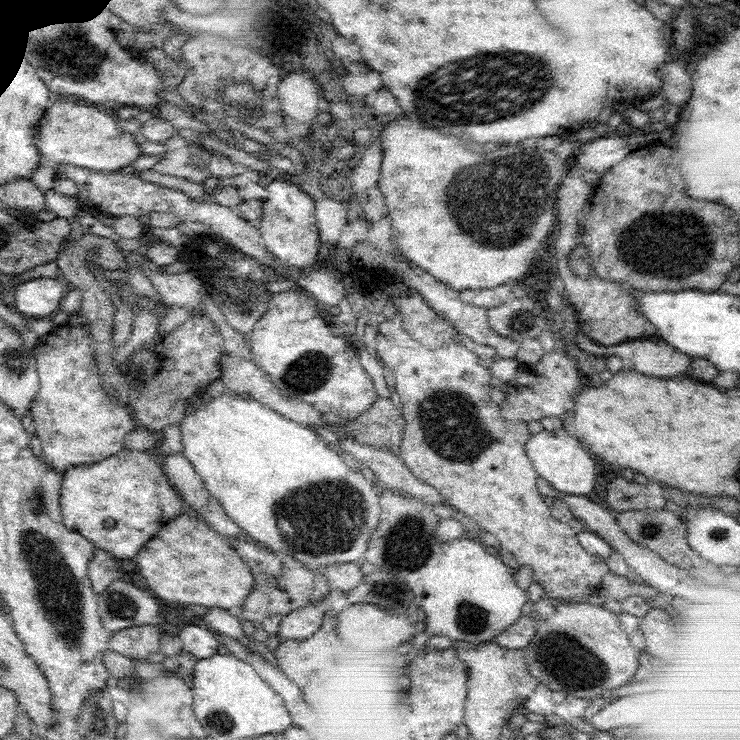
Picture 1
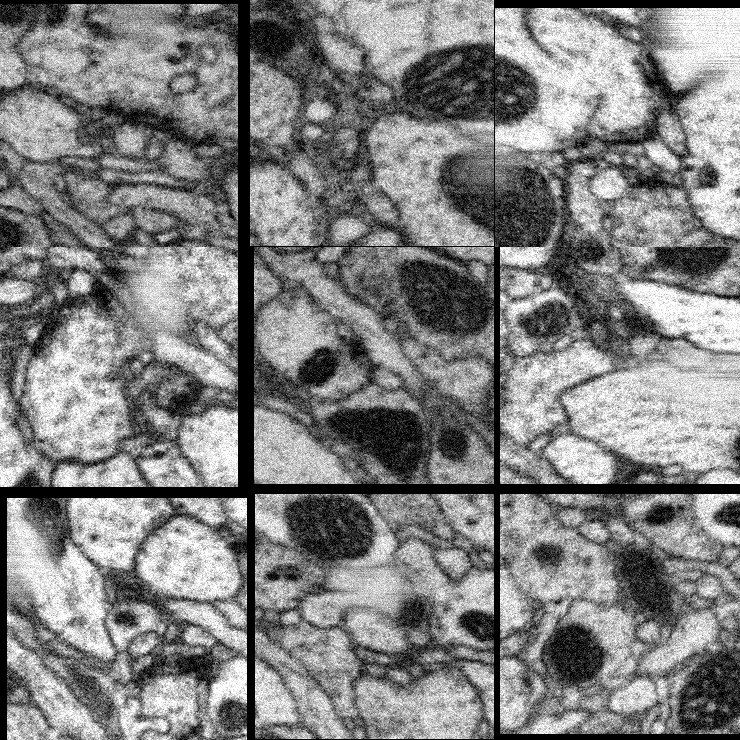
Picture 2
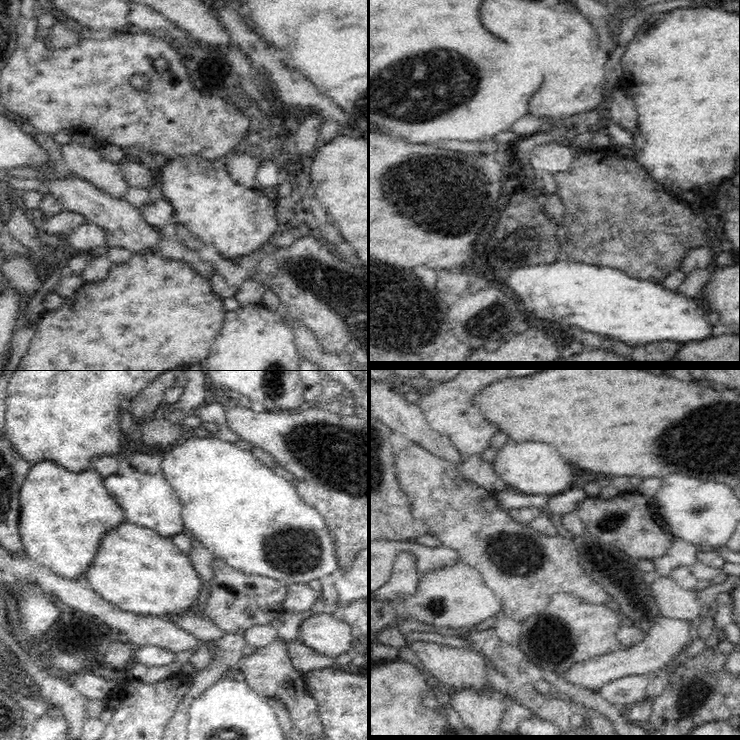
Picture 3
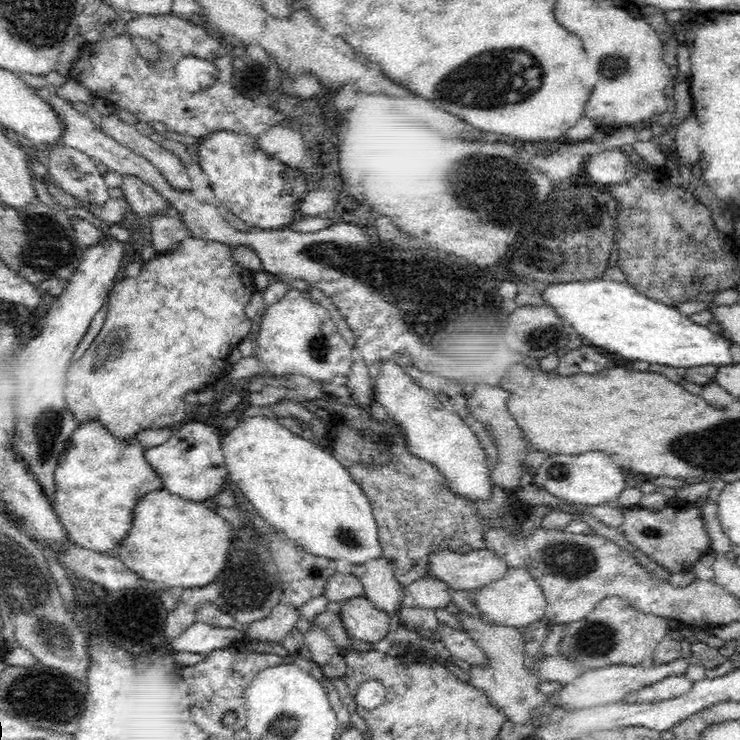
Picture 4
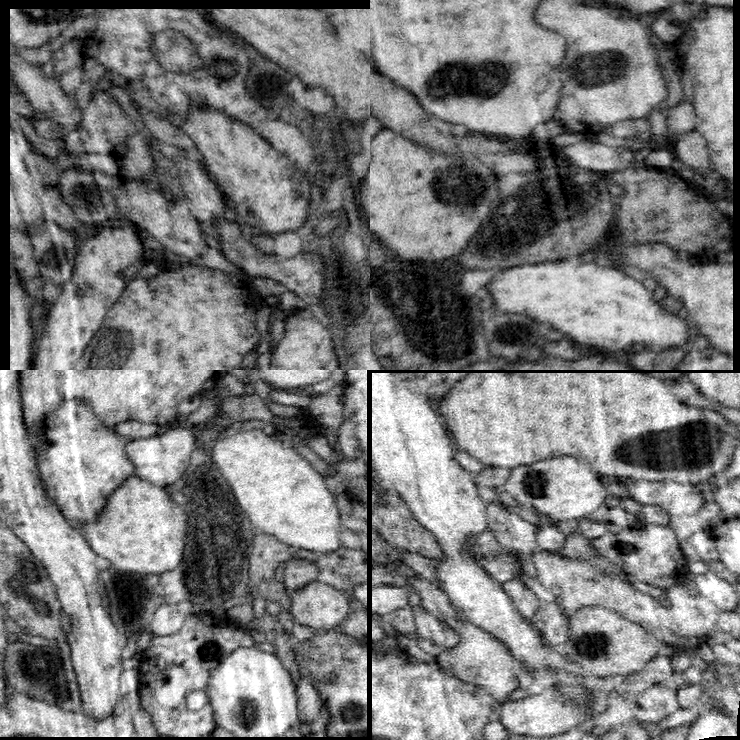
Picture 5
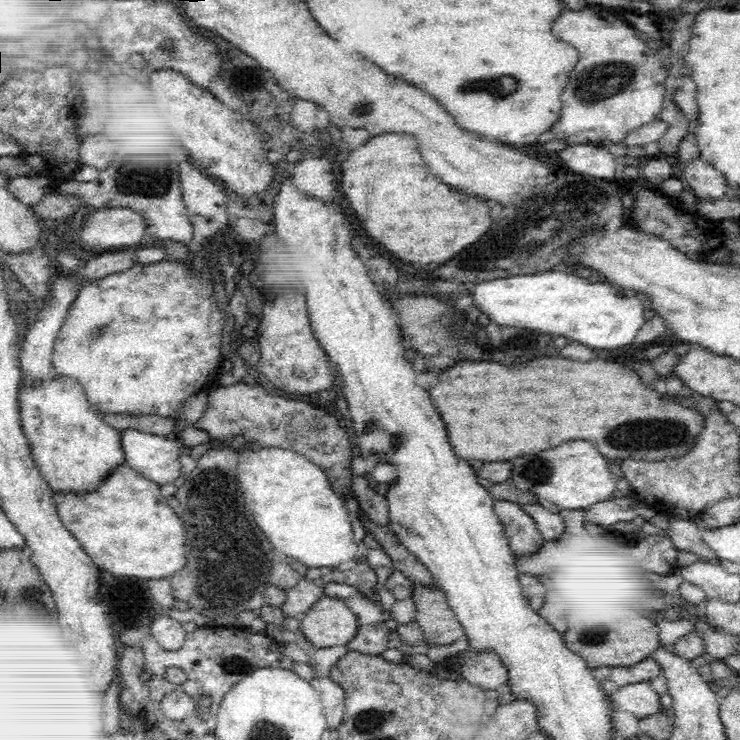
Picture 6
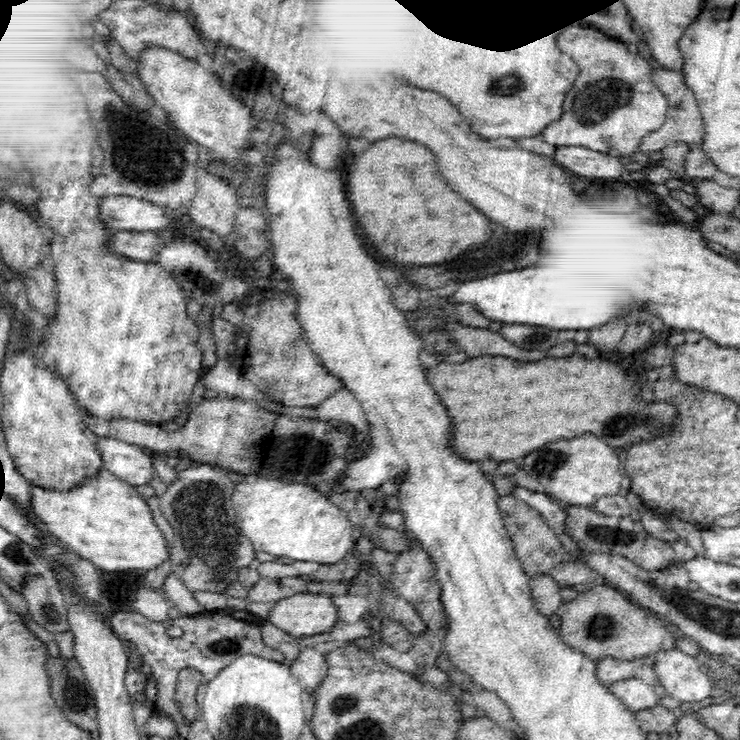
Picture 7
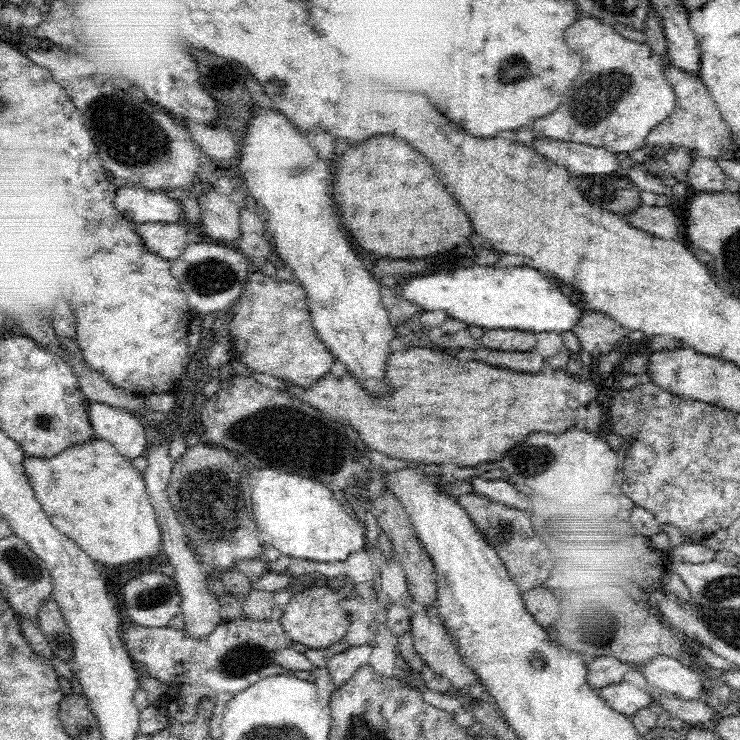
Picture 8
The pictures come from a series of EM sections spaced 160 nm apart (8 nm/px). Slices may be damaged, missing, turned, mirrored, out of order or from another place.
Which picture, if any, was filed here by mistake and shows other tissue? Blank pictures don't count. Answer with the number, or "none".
none

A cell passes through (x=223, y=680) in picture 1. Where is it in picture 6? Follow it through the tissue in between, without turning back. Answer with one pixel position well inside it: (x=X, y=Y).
(x=270, y=720)

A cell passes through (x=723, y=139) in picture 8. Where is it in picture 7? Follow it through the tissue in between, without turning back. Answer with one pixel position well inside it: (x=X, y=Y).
(x=684, y=126)

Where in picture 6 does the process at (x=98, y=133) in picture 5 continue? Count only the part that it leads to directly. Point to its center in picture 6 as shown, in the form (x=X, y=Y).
(x=96, y=89)

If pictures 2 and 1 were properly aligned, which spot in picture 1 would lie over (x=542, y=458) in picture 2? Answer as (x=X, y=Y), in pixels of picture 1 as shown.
(x=528, y=455)

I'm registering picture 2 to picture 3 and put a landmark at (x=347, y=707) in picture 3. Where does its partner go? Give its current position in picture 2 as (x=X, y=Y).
(x=384, y=702)

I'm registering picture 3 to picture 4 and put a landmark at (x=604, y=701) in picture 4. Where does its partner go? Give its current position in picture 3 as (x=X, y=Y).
(x=567, y=698)

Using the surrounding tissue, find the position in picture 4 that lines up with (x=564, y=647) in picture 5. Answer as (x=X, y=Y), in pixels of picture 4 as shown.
(x=575, y=639)

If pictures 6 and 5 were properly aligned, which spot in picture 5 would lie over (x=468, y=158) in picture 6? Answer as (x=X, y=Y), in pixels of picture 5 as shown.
(x=456, y=149)

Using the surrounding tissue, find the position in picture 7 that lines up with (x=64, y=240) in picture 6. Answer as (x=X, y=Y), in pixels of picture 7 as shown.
(x=60, y=233)

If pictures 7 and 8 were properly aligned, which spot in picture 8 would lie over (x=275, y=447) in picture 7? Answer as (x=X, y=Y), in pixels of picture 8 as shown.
(x=283, y=433)

